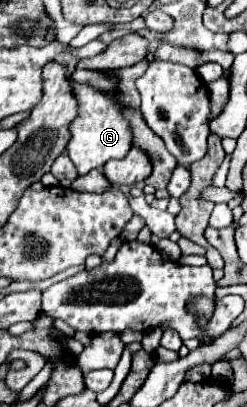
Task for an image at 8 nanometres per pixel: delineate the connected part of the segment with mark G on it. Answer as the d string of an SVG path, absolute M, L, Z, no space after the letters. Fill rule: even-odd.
M71 81L71 89L75 95L75 101L79 103L79 111L77 111L77 119L71 121L71 127L69 127L71 139L67 143L67 153L73 165L77 167L77 173L85 175L91 169L103 167L109 159L123 159L131 149L131 127L123 119L119 107L111 103L109 97L89 89L87 85L79 85Z

